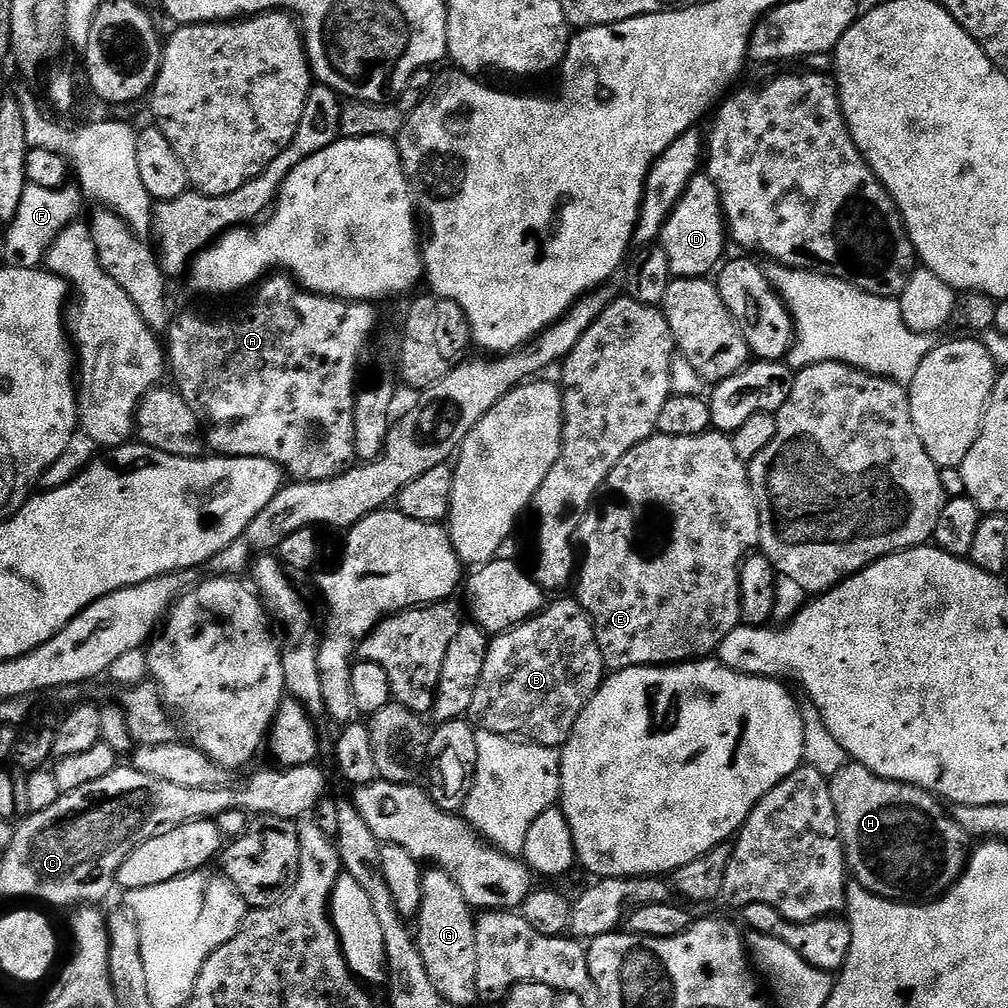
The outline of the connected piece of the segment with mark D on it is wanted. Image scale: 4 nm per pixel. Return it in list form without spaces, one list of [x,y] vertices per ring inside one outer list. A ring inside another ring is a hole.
[[[697,174],[690,178],[690,186],[686,186],[678,206],[666,218],[660,231],[658,243],[666,250],[666,258],[670,258],[673,277],[694,280],[715,273],[725,259],[724,240],[726,244],[724,204],[720,200],[718,186],[706,174]]]

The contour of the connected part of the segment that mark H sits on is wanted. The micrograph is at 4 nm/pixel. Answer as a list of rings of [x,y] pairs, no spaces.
[[[855,762],[842,766],[842,770],[838,770],[838,774],[831,776],[830,787],[832,789],[834,810],[840,823],[840,837],[844,843],[844,858],[847,871],[873,896],[881,896],[884,900],[894,900],[897,902],[928,902],[937,894],[947,892],[956,883],[966,863],[966,848],[964,852],[966,837],[964,831],[957,826],[956,821],[946,811],[945,805],[933,793],[928,792],[924,788],[918,788],[914,784],[904,784],[900,780],[887,780],[881,776],[875,776],[866,766]]]

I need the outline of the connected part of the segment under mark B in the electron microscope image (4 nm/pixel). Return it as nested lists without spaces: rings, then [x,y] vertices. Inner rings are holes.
[[[575,599],[572,600],[560,600],[557,604],[549,603],[547,607],[541,611],[539,616],[533,616],[532,619],[528,620],[524,624],[520,624],[516,628],[510,629],[509,632],[501,632],[499,635],[495,637],[488,645],[488,653],[486,654],[486,662],[484,663],[484,669],[482,670],[482,681],[486,685],[486,692],[488,688],[488,701],[484,704],[484,724],[482,724],[483,731],[485,732],[493,732],[494,734],[498,734],[499,736],[510,736],[513,738],[523,738],[534,744],[541,744],[542,746],[546,746],[547,748],[559,749],[561,746],[567,744],[568,739],[572,737],[572,731],[574,730],[574,726],[578,722],[578,718],[582,714],[582,710],[588,704],[588,701],[592,699],[592,695],[600,688],[600,685],[604,683],[606,679],[606,669],[604,667],[604,655],[600,653],[600,641],[596,638],[596,625],[593,624],[591,616],[589,616],[586,609],[581,606]]]

